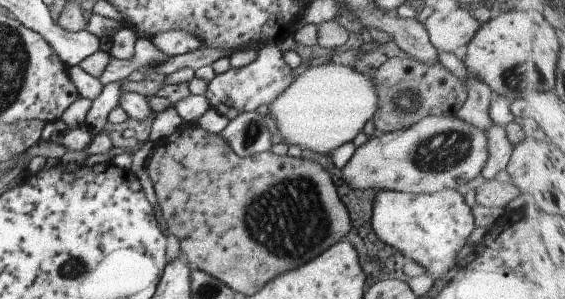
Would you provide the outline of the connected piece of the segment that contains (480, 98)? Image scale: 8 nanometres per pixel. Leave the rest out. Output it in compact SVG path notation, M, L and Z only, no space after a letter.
M467 75L465 82L467 84L463 84L463 86L466 90L466 99L455 116L463 122L471 124L473 128L487 132L488 128L493 125L487 116L489 103L493 99L493 92L483 82L479 82L477 78L471 78L469 75Z

